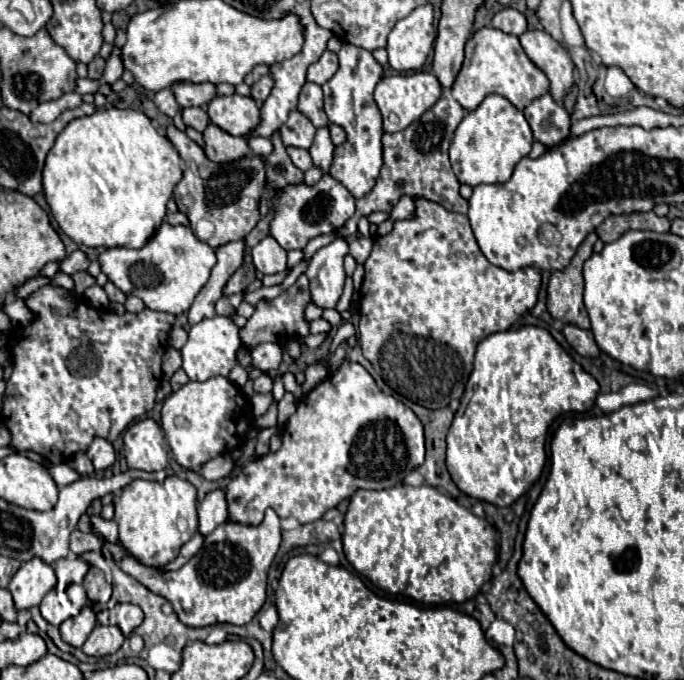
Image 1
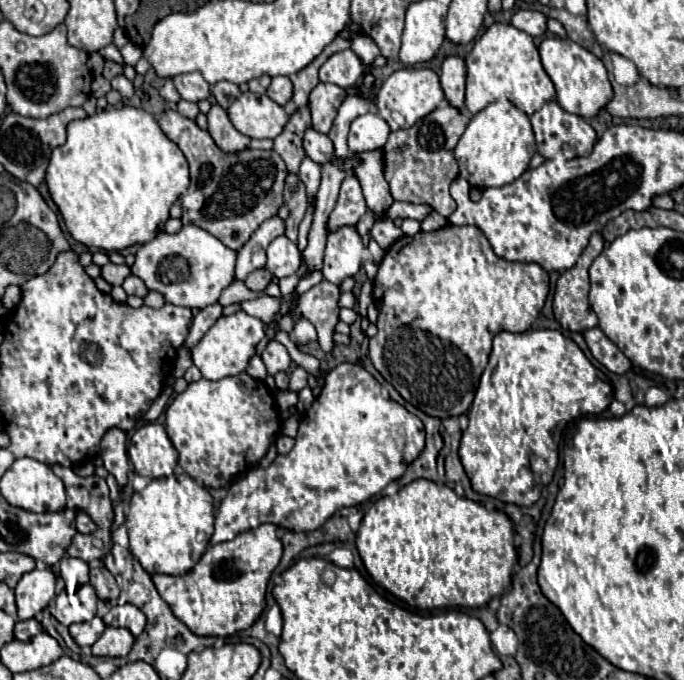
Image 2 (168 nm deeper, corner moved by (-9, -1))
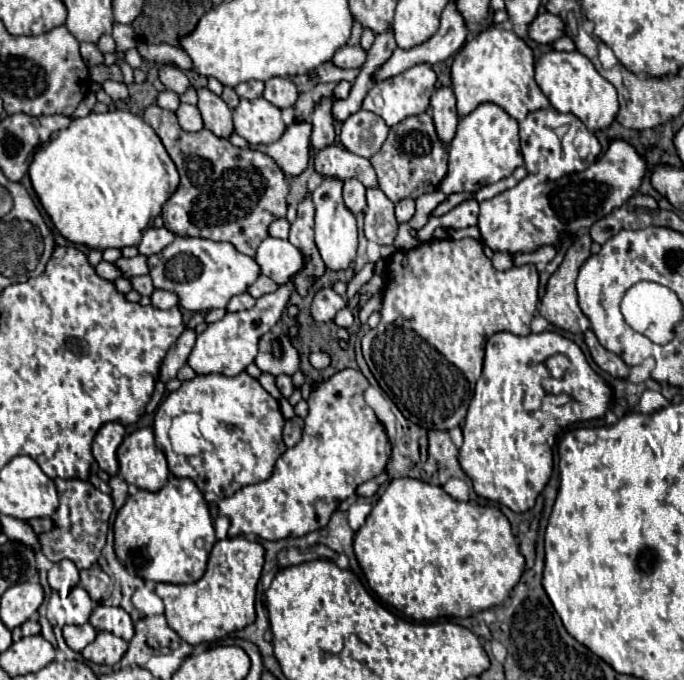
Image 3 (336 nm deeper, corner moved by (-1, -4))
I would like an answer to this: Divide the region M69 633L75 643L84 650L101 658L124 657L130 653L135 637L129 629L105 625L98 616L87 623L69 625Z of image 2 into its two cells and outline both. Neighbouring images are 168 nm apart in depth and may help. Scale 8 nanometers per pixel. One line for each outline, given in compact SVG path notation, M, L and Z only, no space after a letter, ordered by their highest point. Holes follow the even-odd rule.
M94 616L94 618L87 623L81 622L69 625L69 633L75 643L86 650L98 641L98 638L101 637L104 630L106 630L106 626L99 616Z
M106 626L98 641L89 647L89 652L101 658L121 658L130 653L134 643L135 637L129 629Z

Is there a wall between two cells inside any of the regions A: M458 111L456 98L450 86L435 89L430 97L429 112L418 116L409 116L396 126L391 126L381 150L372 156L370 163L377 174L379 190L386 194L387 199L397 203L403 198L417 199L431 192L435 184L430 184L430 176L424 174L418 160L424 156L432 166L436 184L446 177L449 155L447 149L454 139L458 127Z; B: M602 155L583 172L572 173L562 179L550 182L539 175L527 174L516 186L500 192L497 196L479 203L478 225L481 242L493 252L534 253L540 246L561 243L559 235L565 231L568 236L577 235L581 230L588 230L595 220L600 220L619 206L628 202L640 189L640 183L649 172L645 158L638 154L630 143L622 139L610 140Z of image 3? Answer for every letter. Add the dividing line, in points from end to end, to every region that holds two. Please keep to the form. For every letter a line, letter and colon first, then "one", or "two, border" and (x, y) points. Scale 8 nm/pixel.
A: two, border (429, 111), (437, 138), (446, 149)
B: one

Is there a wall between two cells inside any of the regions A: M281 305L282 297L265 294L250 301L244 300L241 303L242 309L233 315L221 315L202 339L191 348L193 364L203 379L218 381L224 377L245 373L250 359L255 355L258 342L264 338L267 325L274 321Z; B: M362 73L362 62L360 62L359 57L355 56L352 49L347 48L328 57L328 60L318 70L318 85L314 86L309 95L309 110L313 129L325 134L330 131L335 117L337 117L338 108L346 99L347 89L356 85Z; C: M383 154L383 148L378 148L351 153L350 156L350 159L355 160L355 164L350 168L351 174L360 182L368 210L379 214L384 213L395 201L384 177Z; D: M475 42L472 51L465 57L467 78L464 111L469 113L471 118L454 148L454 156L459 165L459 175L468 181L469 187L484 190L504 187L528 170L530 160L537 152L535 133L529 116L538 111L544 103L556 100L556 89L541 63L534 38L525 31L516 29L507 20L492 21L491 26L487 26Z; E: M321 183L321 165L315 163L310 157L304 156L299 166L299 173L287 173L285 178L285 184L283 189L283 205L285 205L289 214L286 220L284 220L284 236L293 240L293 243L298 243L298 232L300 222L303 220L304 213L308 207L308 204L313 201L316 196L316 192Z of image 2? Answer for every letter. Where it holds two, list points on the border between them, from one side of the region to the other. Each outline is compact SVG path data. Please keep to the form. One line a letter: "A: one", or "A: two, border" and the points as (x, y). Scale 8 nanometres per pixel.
A: two, border (241, 310), (243, 309), (250, 315), (259, 318), (266, 325)
B: two, border (319, 82), (332, 82), (346, 90)
C: one
D: two, border (529, 115), (507, 98), (498, 98), (471, 116)
E: two, border (296, 174), (305, 184), (306, 198), (309, 202)

